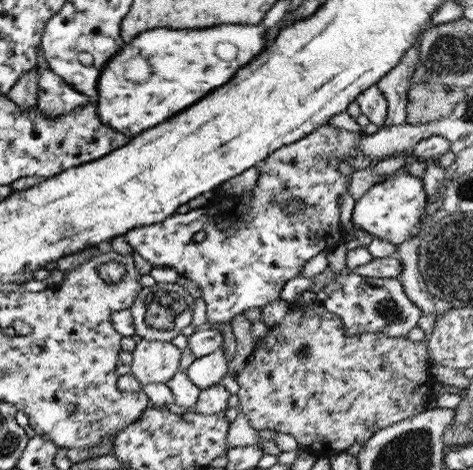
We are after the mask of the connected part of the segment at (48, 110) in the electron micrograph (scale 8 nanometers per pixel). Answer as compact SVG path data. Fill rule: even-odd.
M43 63L38 67L38 70L38 104L36 109L44 118L58 118L62 114L74 112L76 108L84 106L84 104L98 104L96 96L90 97L80 94Z

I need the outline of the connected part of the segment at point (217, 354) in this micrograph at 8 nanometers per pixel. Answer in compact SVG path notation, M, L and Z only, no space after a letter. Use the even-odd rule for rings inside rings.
M222 346L218 350L205 357L197 358L187 369L187 377L200 389L210 388L214 384L221 382L227 375L227 356L222 351Z

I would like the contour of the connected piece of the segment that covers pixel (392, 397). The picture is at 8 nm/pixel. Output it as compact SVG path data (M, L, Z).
M296 299L293 303L291 303L290 310L286 313L286 316L278 322L278 324L273 325L272 327L269 327L268 331L266 332L265 336L258 338L257 345L255 348L253 348L253 351L250 355L249 360L245 364L244 369L239 372L236 376L238 386L240 386L240 389L238 391L238 398L240 399L240 406L242 412L248 417L248 420L250 421L250 426L252 428L255 428L258 430L276 430L278 432L284 432L284 434L292 434L294 438L296 439L296 442L299 444L300 447L305 448L312 453L316 454L330 454L333 453L335 450L339 452L344 452L349 446L354 446L354 444L364 444L378 429L392 426L394 423L400 422L401 420L404 420L408 417L413 417L415 414L418 414L419 412L422 412L424 410L428 410L431 407L427 407L427 403L432 403L433 396L435 394L434 388L436 388L438 381L434 377L432 377L432 374L430 373L430 366L428 364L428 361L426 361L427 357L427 343L424 343L424 341L410 341L406 336L402 337L394 337L394 336L386 336L382 332L363 332L362 334L352 334L348 335L345 333L344 325L345 323L342 322L342 319L339 316L336 316L335 314L332 314L329 310L326 310L322 306L322 304L318 303L316 306L308 306L307 308L304 308L304 306L298 305L299 299Z

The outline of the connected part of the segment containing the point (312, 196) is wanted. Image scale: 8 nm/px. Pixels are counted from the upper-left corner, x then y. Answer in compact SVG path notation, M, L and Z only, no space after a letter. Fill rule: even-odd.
M325 124L305 138L272 152L263 162L254 166L258 169L258 180L249 193L245 192L252 195L252 200L249 200L248 216L240 216L240 222L232 222L232 216L224 216L222 212L218 214L218 220L214 220L212 208L206 204L197 209L178 211L156 224L131 228L123 234L125 241L152 267L176 270L180 276L196 282L205 300L209 322L230 322L231 318L242 315L248 308L261 309L265 304L280 299L283 284L296 277L312 258L343 243L339 219L342 213L340 197L348 193L350 178L342 176L338 166L341 162L348 162L354 172L373 166L372 160L360 154L356 148L365 136L364 133L346 132ZM294 199L301 201L303 207L287 213L285 206ZM196 231L205 232L200 244L196 243L193 236Z

